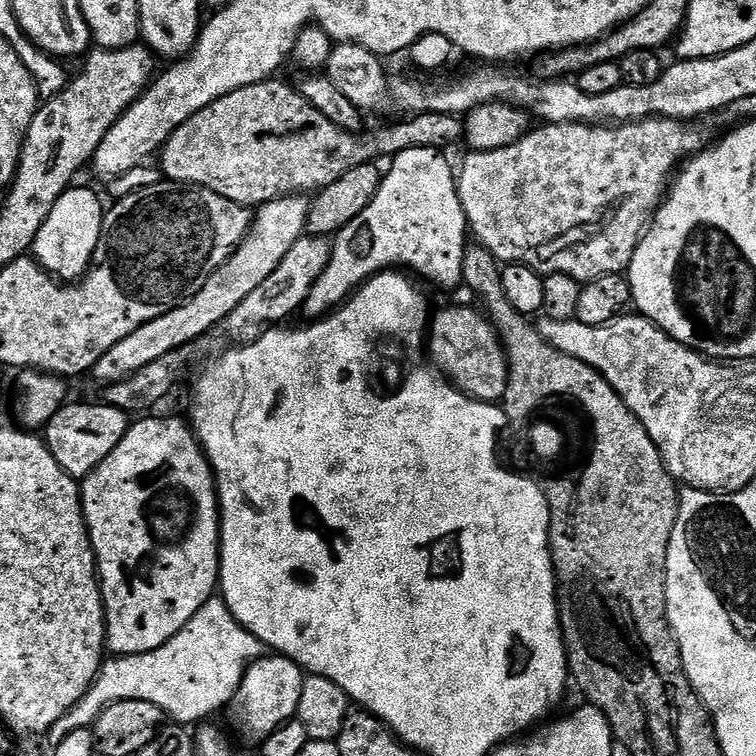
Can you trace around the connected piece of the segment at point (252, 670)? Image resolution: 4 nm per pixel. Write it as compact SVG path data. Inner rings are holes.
M265 654L244 672L242 682L229 702L226 715L228 724L248 744L263 746L266 738L287 720L293 719L302 698L305 673L295 660L279 654Z

